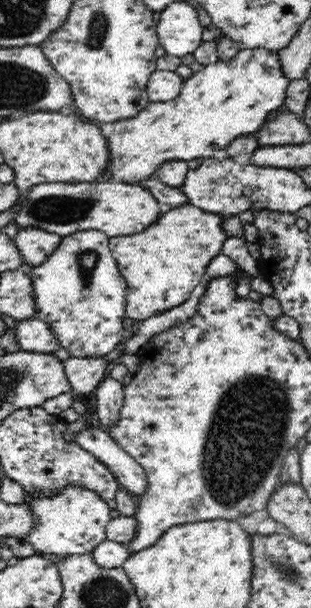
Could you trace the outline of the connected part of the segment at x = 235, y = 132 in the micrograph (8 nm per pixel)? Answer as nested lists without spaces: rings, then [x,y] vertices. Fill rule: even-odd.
[[[242,48],[231,60],[218,60],[213,64],[204,65],[202,70],[194,72],[191,77],[184,79],[184,83],[181,89],[179,96],[175,97],[174,100],[171,100],[169,103],[149,103],[148,106],[141,110],[137,115],[132,116],[132,118],[127,118],[124,120],[119,120],[113,122],[113,134],[107,139],[107,144],[109,144],[109,164],[107,164],[107,170],[105,174],[101,176],[103,181],[121,181],[122,183],[135,184],[137,185],[141,180],[147,180],[152,176],[155,176],[155,172],[159,166],[162,166],[168,161],[187,161],[199,159],[205,160],[213,156],[215,150],[219,148],[225,148],[229,146],[237,136],[245,136],[245,134],[257,133],[265,124],[269,121],[269,114],[278,110],[283,104],[285,104],[286,97],[286,88],[291,80],[285,78],[283,71],[280,69],[280,62],[275,50],[267,50],[266,48]]]

